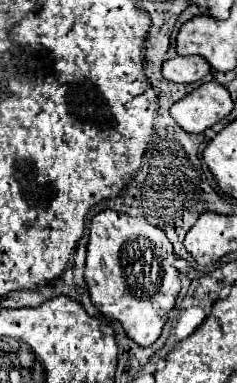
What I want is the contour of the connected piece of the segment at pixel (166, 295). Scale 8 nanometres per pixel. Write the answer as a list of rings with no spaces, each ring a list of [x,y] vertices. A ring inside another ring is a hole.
[[[106,209],[90,221],[84,269],[90,299],[104,317],[120,321],[126,335],[142,347],[152,345],[160,337],[168,311],[180,293],[180,277],[174,261],[172,243],[166,235],[158,227],[150,227],[150,223],[142,223],[142,219]]]

